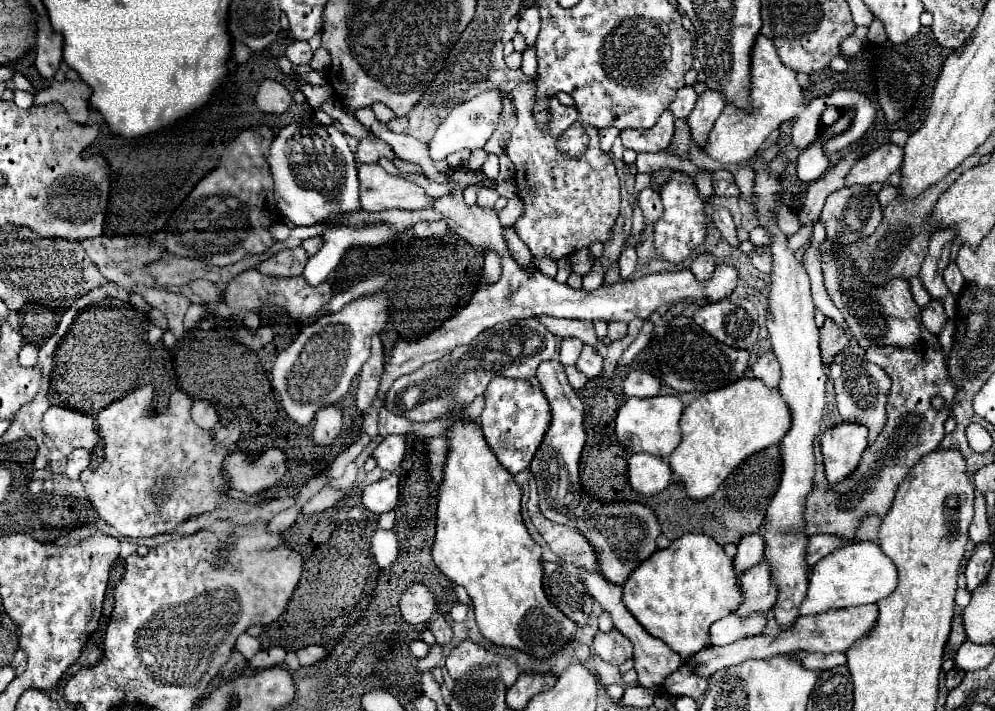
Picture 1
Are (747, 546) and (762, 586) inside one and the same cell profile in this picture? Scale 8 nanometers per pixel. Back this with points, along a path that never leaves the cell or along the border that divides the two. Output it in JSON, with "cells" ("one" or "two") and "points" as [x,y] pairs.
{"cells":"two","points":[[739,576],[742,576],[746,569],[749,569],[754,565],[760,564],[760,561],[763,561],[764,555]]}

